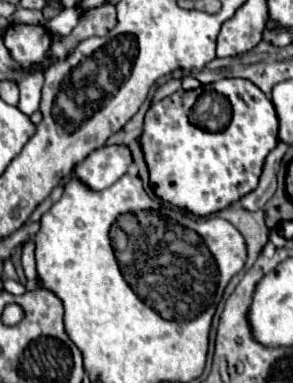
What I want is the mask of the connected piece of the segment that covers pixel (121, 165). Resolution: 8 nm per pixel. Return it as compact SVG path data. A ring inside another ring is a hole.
M125 145L101 147L93 151L83 161L83 165L75 167L75 177L83 181L83 185L87 185L89 189L101 191L111 187L119 177L123 177L129 165L131 165L131 153Z

